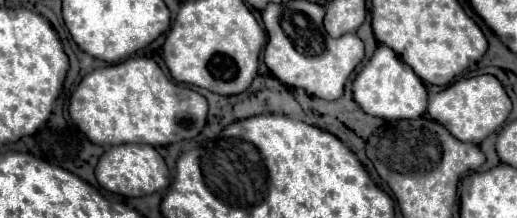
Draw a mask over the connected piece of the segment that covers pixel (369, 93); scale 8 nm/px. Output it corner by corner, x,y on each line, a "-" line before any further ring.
382,44
376,48
374,56
364,66
364,70
356,76
352,92
354,92
354,100
366,114
386,118
386,120
418,118
428,108
428,92
426,92
422,80
414,74
414,70
410,70
410,66
406,66
394,54
394,50
390,50
388,46
382,46

